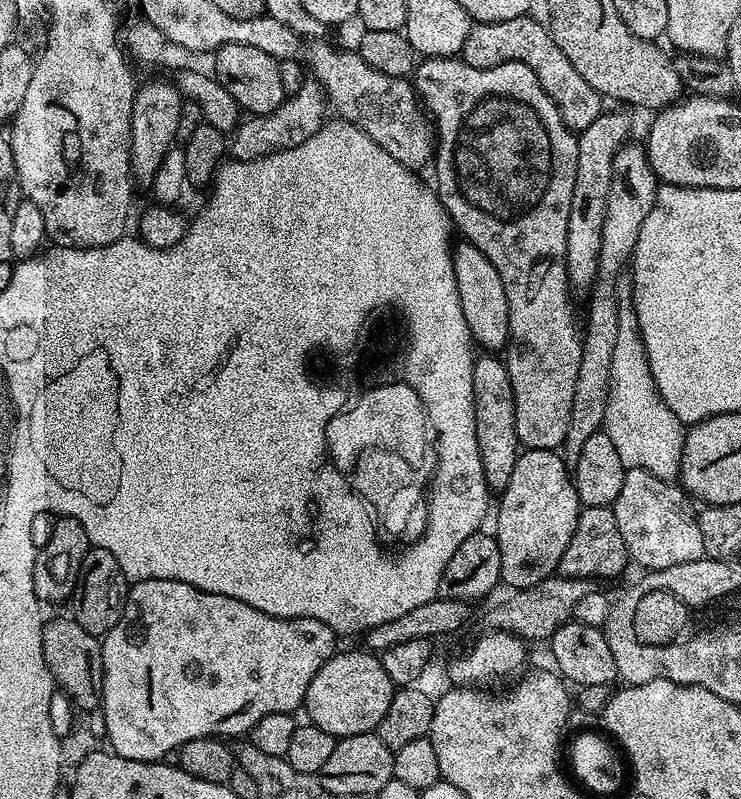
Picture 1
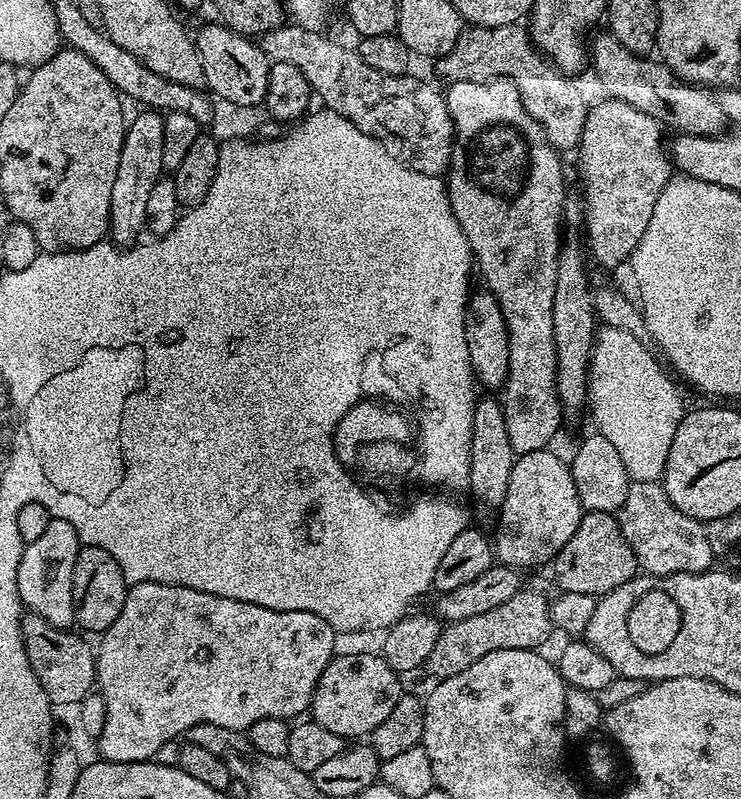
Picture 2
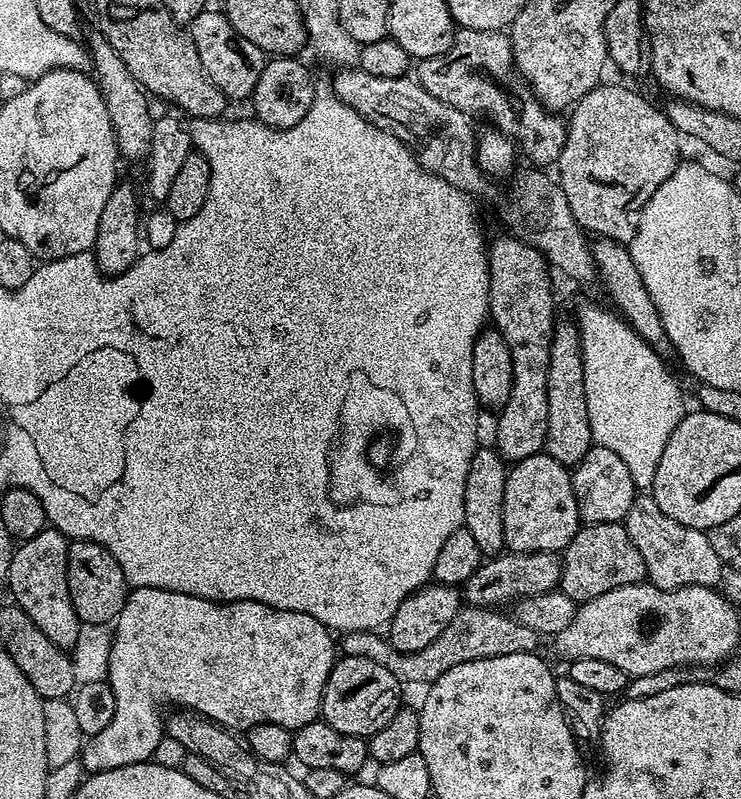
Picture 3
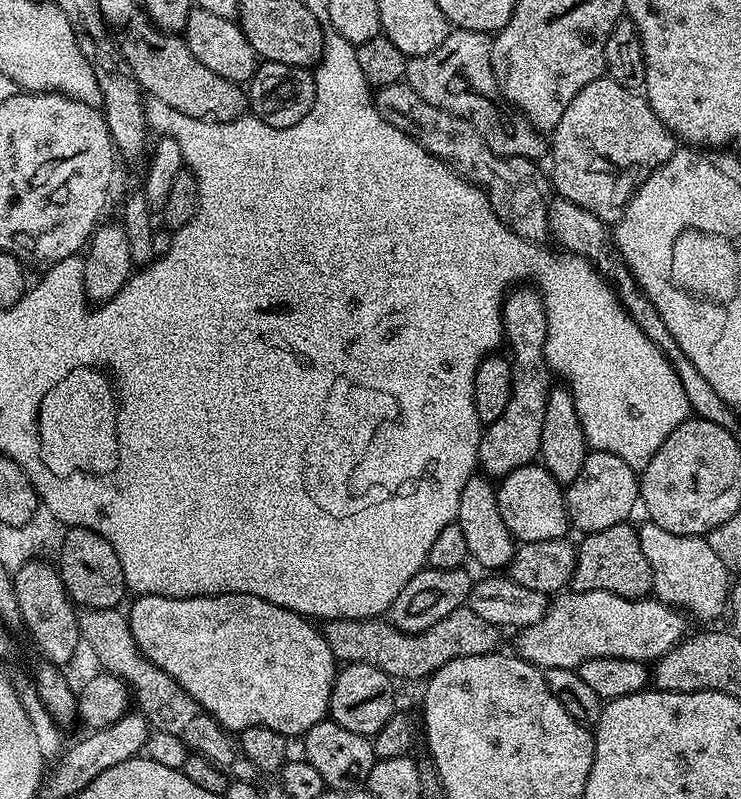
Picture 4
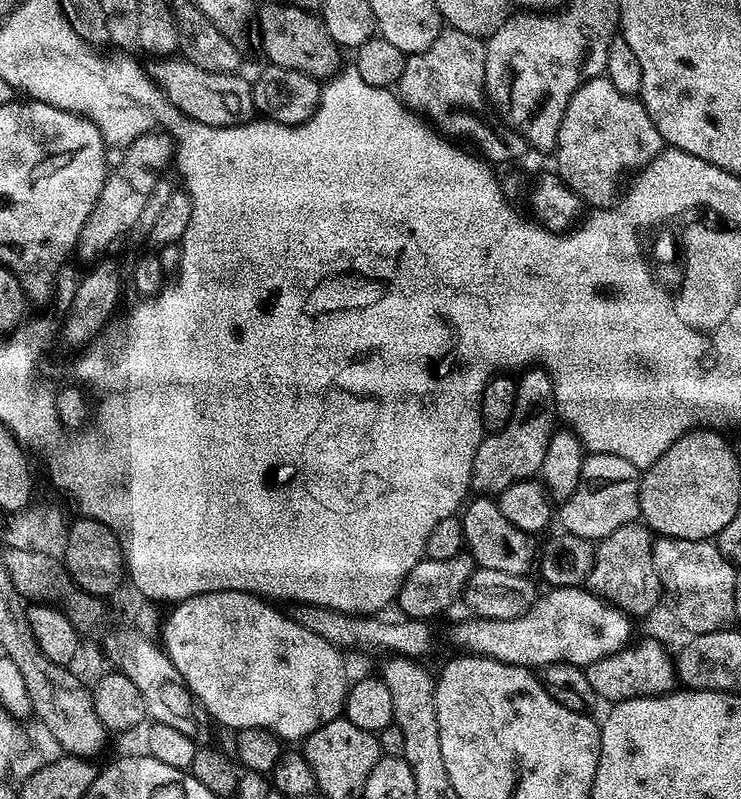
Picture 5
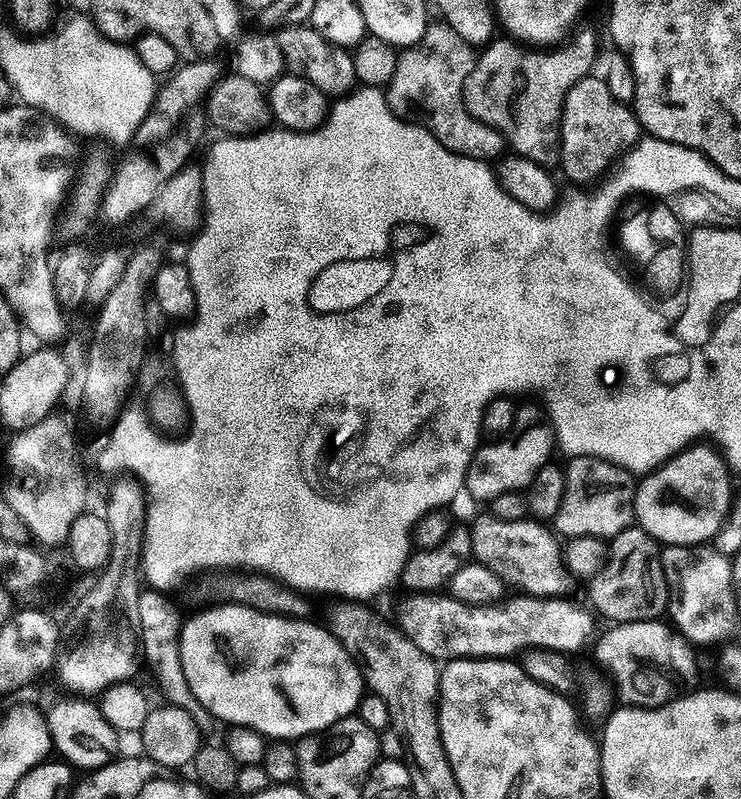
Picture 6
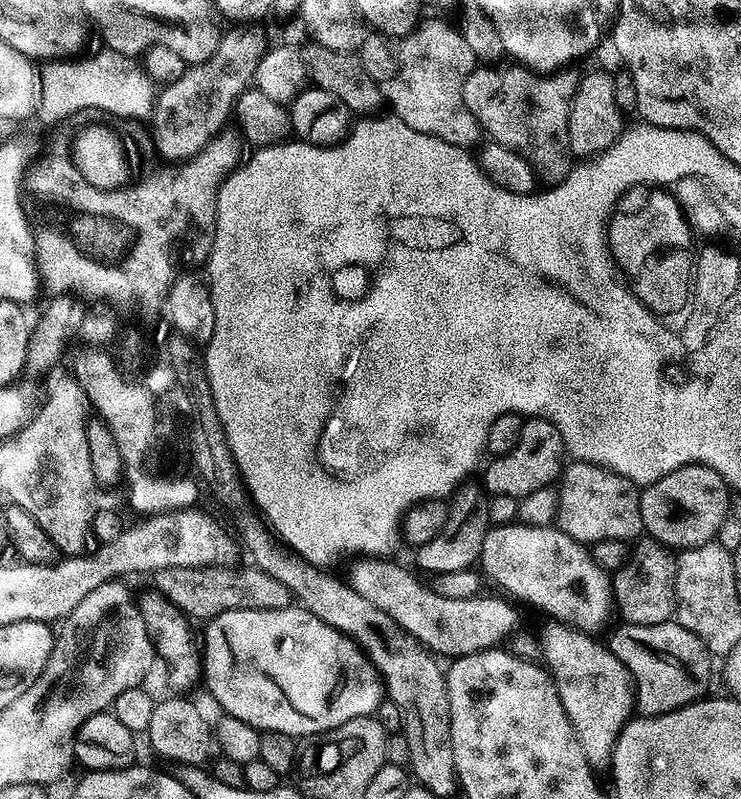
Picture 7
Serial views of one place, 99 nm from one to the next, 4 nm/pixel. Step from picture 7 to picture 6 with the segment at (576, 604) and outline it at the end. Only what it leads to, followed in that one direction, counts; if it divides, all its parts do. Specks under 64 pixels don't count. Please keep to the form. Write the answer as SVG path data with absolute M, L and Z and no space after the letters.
M485 514L470 524L470 531L475 563L494 570L511 587L513 584L516 590L529 596L564 598L569 595L574 577L564 565L561 541L551 527L535 518L502 522L502 518Z

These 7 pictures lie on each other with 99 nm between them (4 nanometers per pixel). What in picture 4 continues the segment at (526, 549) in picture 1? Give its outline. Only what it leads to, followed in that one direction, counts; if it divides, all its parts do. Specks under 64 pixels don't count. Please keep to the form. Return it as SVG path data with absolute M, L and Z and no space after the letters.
M533 462L506 474L496 488L496 501L498 502L498 514L502 514L502 522L506 530L512 535L513 540L529 544L530 542L546 542L558 540L569 531L568 501L565 489L544 468L543 463Z

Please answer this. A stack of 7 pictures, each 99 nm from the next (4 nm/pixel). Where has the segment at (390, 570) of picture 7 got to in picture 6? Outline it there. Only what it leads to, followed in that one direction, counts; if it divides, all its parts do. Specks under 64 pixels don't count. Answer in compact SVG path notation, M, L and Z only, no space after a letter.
M451 594L406 596L400 604L398 627L407 634L410 642L414 642L414 646L418 646L418 650L422 650L422 654L437 662L469 658L512 658L527 648L549 648L573 654L588 639L593 639L593 613L587 607L584 609L571 604L568 598L516 594L513 600L508 598L498 604L472 608L458 602Z

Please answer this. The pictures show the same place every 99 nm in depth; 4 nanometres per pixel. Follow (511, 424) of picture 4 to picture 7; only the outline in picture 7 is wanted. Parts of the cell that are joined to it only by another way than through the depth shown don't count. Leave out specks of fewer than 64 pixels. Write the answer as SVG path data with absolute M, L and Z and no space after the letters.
M534 416L525 419L522 426L522 438L518 438L518 446L514 446L510 454L497 456L487 461L488 469L484 472L482 484L492 496L523 498L534 494L534 490L555 485L565 460L564 443L558 430L548 420L543 420L541 416Z

